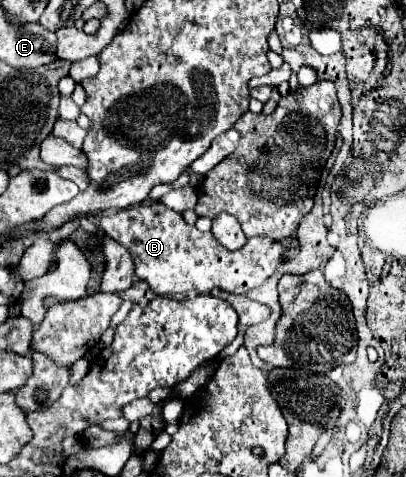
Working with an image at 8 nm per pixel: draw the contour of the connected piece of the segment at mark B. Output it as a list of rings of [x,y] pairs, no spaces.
[[[142,202],[120,212],[108,212],[100,218],[100,226],[104,234],[128,246],[136,264],[136,276],[144,276],[156,294],[204,294],[212,288],[246,294],[270,278],[286,254],[284,244],[268,236],[254,236],[246,242],[232,214],[218,214],[212,220],[212,232],[200,232],[196,226],[188,226],[182,214],[164,208],[160,202]]]

